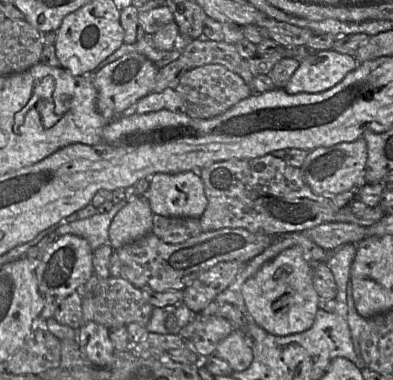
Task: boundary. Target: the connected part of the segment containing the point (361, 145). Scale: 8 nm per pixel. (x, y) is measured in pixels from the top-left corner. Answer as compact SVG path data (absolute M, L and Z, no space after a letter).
M360 137L352 142L342 142L310 151L301 170L305 181L315 194L336 196L358 185L358 178L364 174L366 161L367 144L364 138Z

